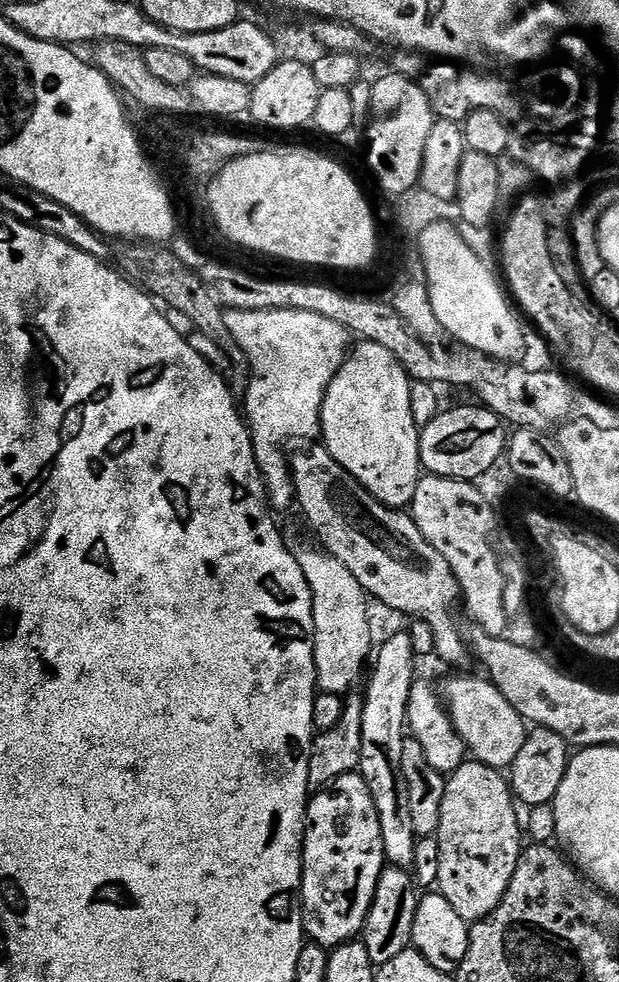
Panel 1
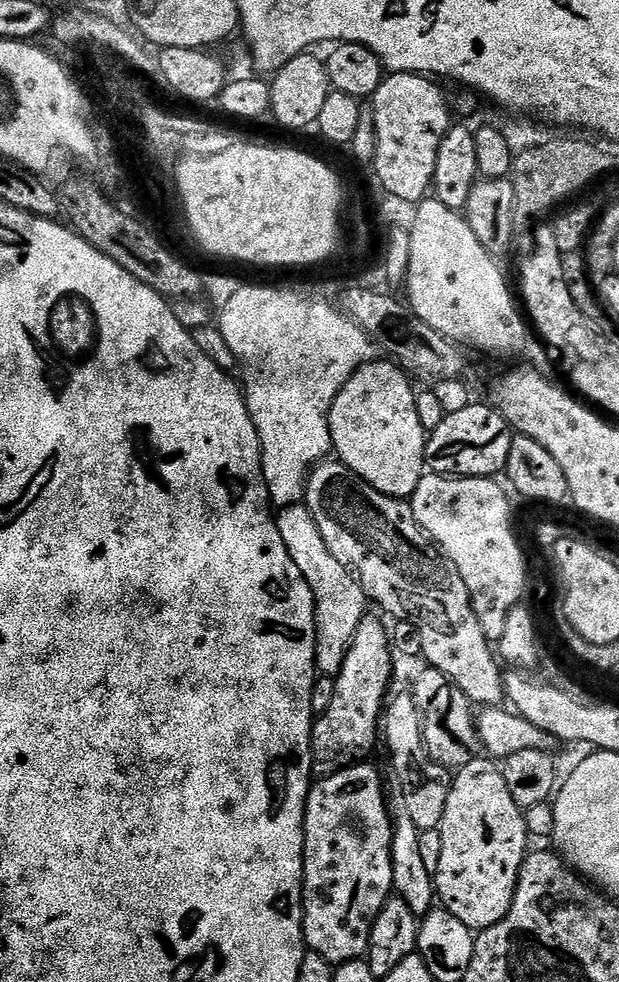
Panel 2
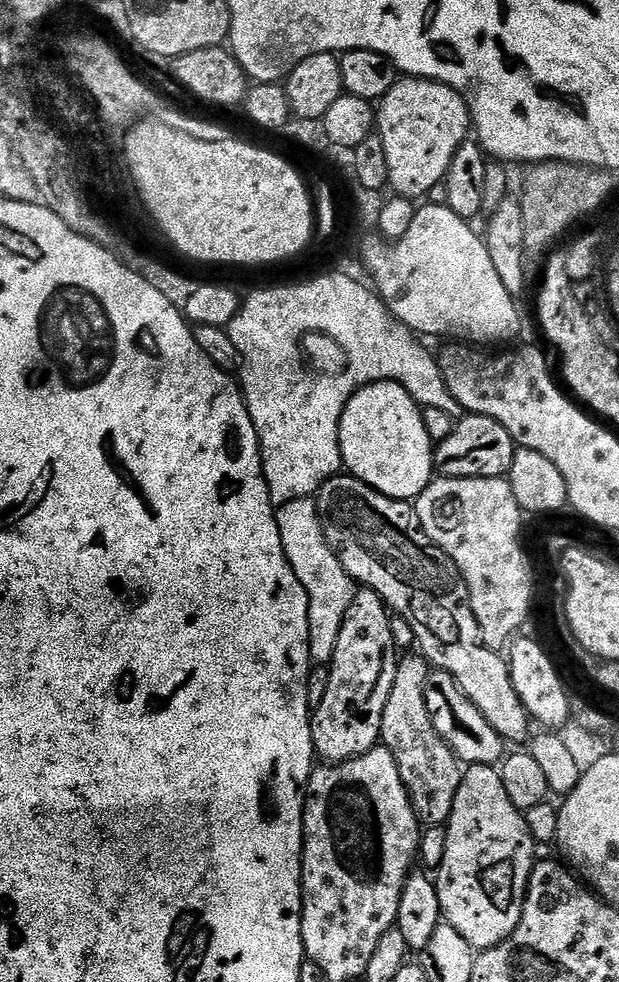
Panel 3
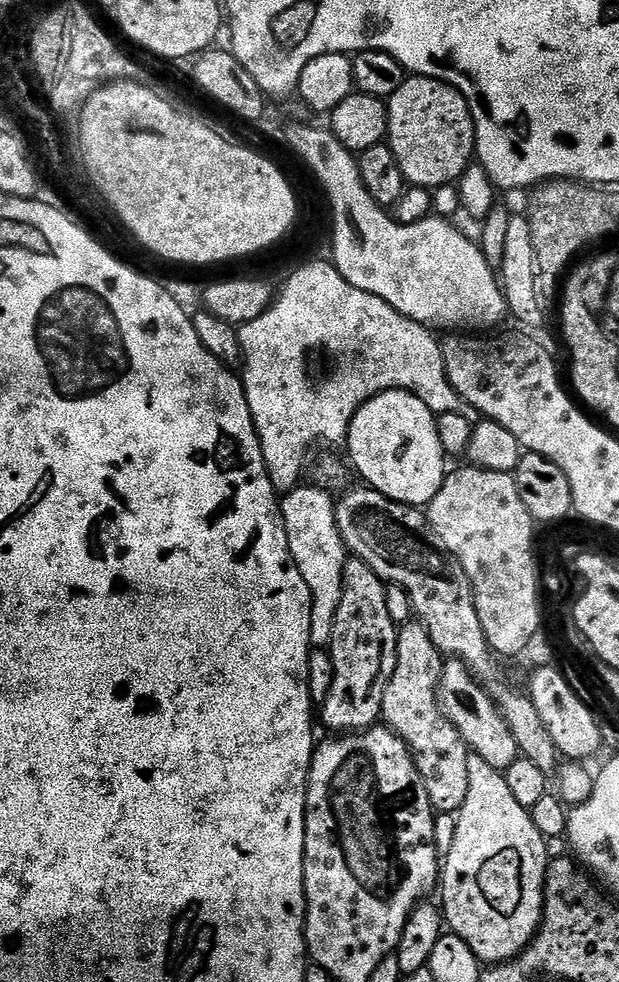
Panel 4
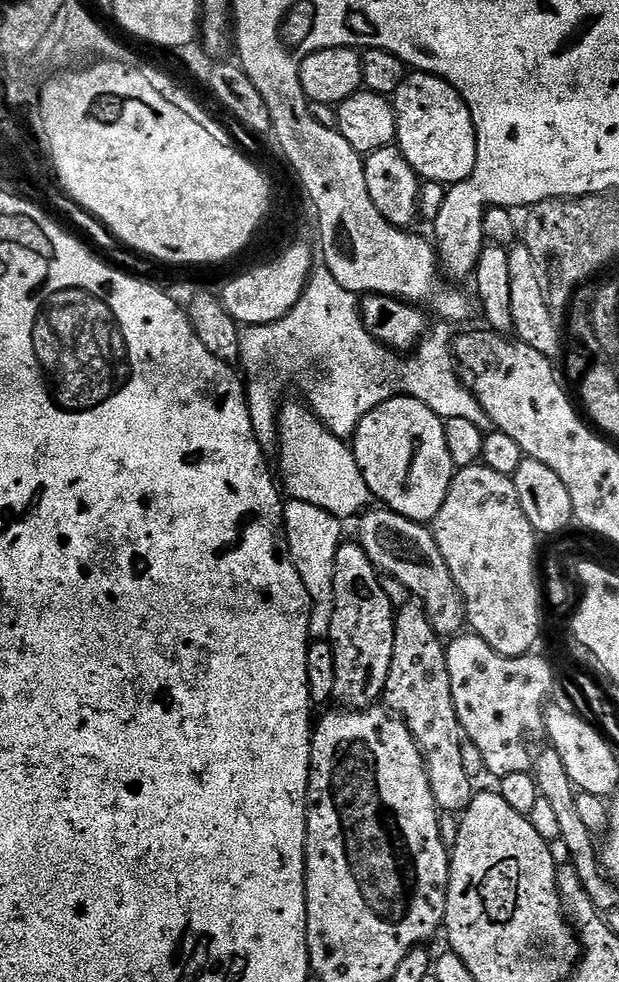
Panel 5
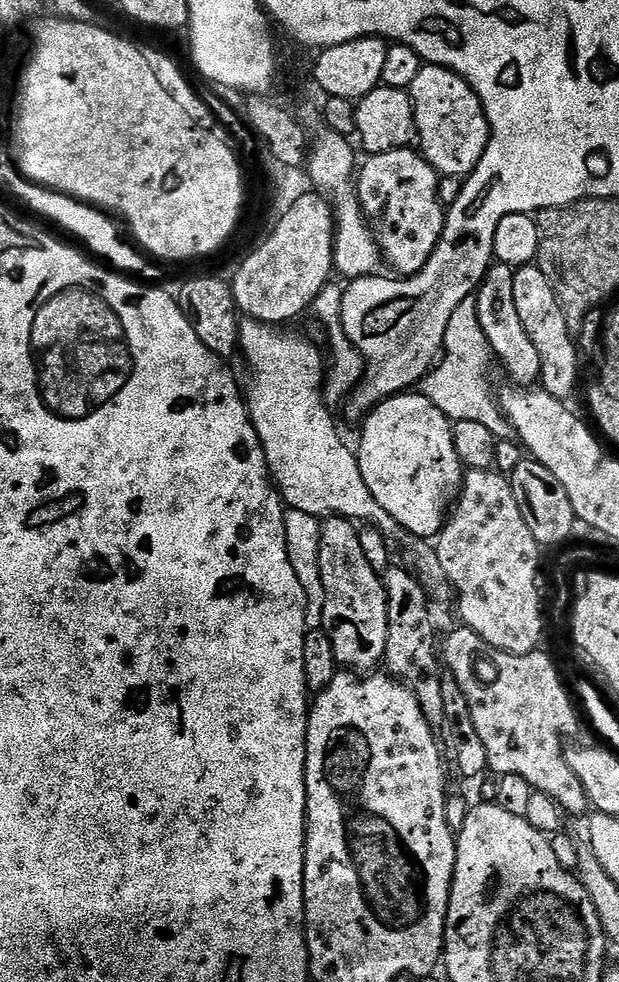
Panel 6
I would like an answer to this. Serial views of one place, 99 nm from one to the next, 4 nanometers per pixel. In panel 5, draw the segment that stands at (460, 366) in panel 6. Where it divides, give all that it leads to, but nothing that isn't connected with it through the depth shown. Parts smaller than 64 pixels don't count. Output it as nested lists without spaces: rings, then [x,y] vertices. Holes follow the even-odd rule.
[[[440,324],[436,329],[429,331],[419,341],[420,352],[420,392],[418,399],[434,414],[446,421],[450,418],[466,418],[474,422],[474,426],[487,429],[490,421],[486,410],[478,402],[472,390],[460,379],[456,357],[454,355],[454,331],[448,324]]]

